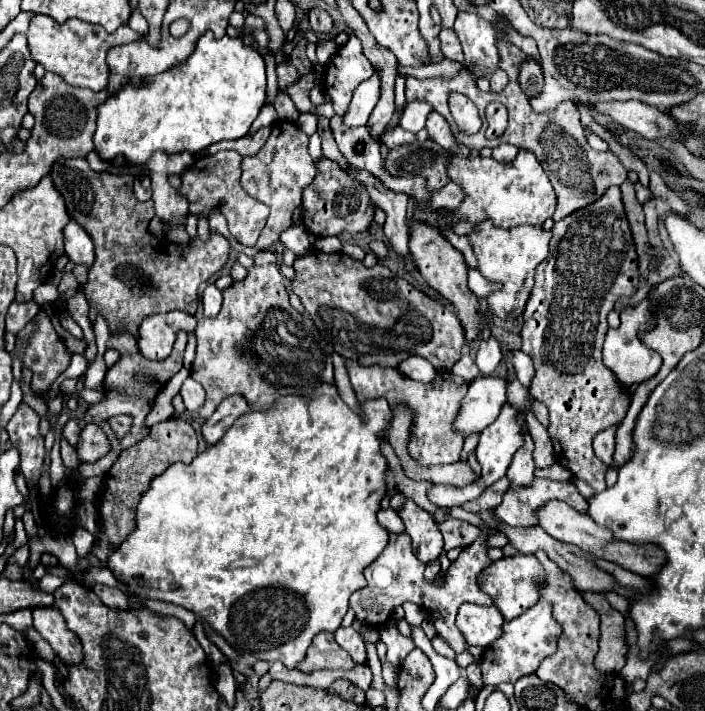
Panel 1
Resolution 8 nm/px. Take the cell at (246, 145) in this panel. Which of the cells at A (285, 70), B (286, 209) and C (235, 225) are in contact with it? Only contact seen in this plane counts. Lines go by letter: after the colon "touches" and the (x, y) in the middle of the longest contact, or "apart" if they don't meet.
A: apart
B: touches (253, 153)
C: touches (224, 150)

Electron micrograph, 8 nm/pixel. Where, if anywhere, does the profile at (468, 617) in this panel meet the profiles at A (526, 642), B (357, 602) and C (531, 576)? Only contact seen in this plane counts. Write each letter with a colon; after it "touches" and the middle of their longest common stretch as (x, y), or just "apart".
A: touches (497, 637)
B: touches (456, 616)
C: touches (499, 612)

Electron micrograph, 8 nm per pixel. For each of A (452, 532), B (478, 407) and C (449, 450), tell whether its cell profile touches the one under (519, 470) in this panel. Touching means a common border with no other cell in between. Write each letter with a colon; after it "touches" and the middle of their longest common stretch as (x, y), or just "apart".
A: apart
B: apart
C: apart

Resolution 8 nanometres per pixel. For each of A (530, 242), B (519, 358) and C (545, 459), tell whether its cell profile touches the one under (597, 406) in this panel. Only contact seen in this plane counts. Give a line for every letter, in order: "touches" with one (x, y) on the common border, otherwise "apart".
A: touches (535, 273)
B: touches (532, 363)
C: touches (551, 444)

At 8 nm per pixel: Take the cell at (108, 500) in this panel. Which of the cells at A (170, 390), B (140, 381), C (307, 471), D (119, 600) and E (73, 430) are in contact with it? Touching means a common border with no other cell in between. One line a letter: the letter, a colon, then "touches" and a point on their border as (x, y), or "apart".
A: touches (161, 421)
B: touches (116, 458)
C: touches (141, 497)
D: apart
E: apart

